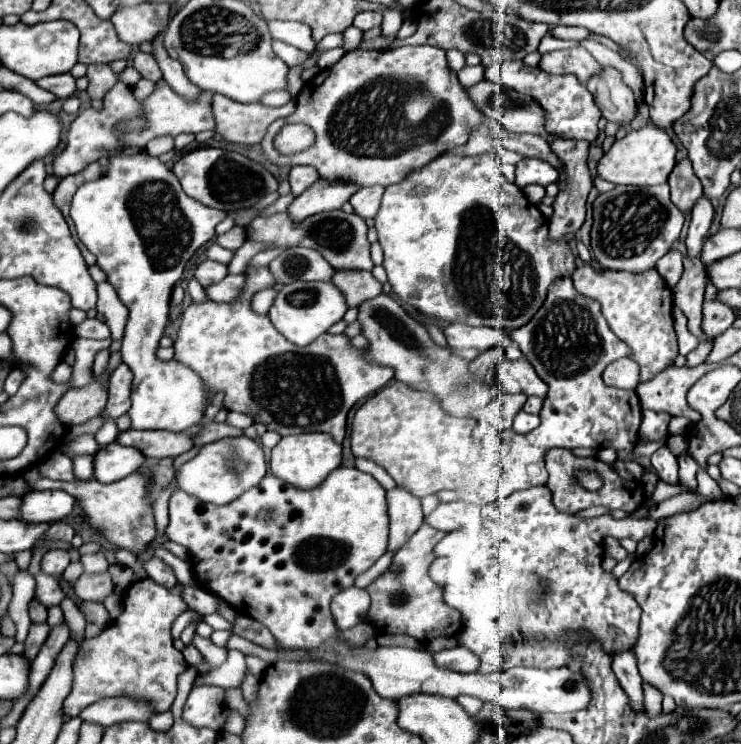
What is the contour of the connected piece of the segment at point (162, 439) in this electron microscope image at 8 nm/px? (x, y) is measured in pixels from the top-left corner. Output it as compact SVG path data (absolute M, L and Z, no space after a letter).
M127 429L117 435L119 445L129 445L139 449L147 459L177 457L193 447L193 439L187 433L171 431L137 431Z

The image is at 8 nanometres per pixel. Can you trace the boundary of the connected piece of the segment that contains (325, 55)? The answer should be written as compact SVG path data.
M341 47L333 48L318 54L317 66L320 70L326 69L335 64L345 54Z

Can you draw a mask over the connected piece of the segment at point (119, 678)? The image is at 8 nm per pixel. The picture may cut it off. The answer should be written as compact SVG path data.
M153 581L133 583L125 593L123 613L101 635L97 635L95 639L85 639L81 643L79 653L73 661L73 689L63 703L63 711L71 717L77 717L91 703L115 695L131 695L137 699L147 699L159 713L167 711L177 693L177 675L187 669L181 651L173 647L173 639L169 631L171 631L171 623L187 609L189 607L183 599L183 585L177 585L173 589L163 589Z

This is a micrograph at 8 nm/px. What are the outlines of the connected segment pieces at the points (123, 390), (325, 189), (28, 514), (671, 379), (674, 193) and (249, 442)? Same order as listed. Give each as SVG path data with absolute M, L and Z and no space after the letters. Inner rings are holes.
M121 363L109 381L109 401L99 415L103 421L115 419L115 417L129 411L129 407L131 407L131 401L129 401L131 385L133 385L133 373L125 363Z
M317 179L307 191L303 191L295 201L289 205L289 217L299 221L305 219L307 215L317 215L323 211L333 211L341 209L341 205L357 191L355 183L345 183L345 181L327 181L327 179Z
M29 491L21 499L19 521L25 523L55 523L65 519L75 505L75 499L65 491Z
M703 363L701 367L667 367L665 371L661 371L661 375L653 377L649 383L641 383L635 389L641 407L653 411L667 411L673 417L683 415L689 417L693 423L697 423L699 413L687 405L685 395L697 379L701 379L705 373L713 369L715 365L707 363Z
M683 159L671 173L669 177L669 187L671 187L671 199L677 203L677 207L687 213L699 195L703 195L703 187L699 179L695 177L689 159Z
M245 435L225 437L209 445L203 445L191 461L183 463L177 469L177 487L187 495L193 495L195 499L201 499L205 503L225 505L241 497L251 487L259 485L265 473L267 473L265 455L255 439L249 439Z

